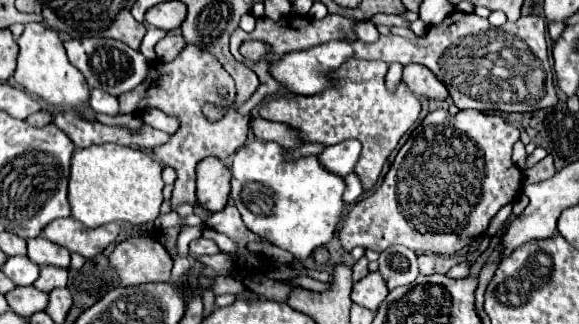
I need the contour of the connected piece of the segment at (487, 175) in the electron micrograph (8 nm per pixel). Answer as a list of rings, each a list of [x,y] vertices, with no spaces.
[[[446,110],[430,112],[398,150],[380,188],[360,200],[342,220],[338,236],[344,250],[354,246],[376,252],[392,244],[402,244],[416,254],[454,254],[466,248],[474,236],[482,234],[490,218],[522,192],[522,172],[512,162],[512,144],[520,138],[520,130],[504,122],[500,116],[482,114],[480,110],[460,110],[446,124]]]

